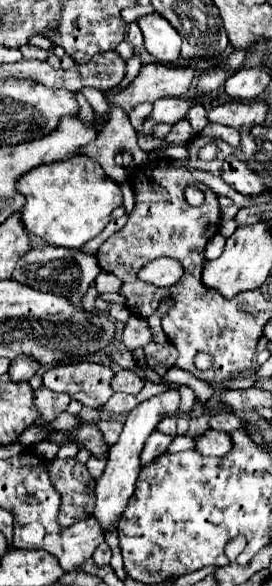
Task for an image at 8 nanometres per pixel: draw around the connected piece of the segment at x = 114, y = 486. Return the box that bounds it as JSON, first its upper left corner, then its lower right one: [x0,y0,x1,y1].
[93,389,181,529]

